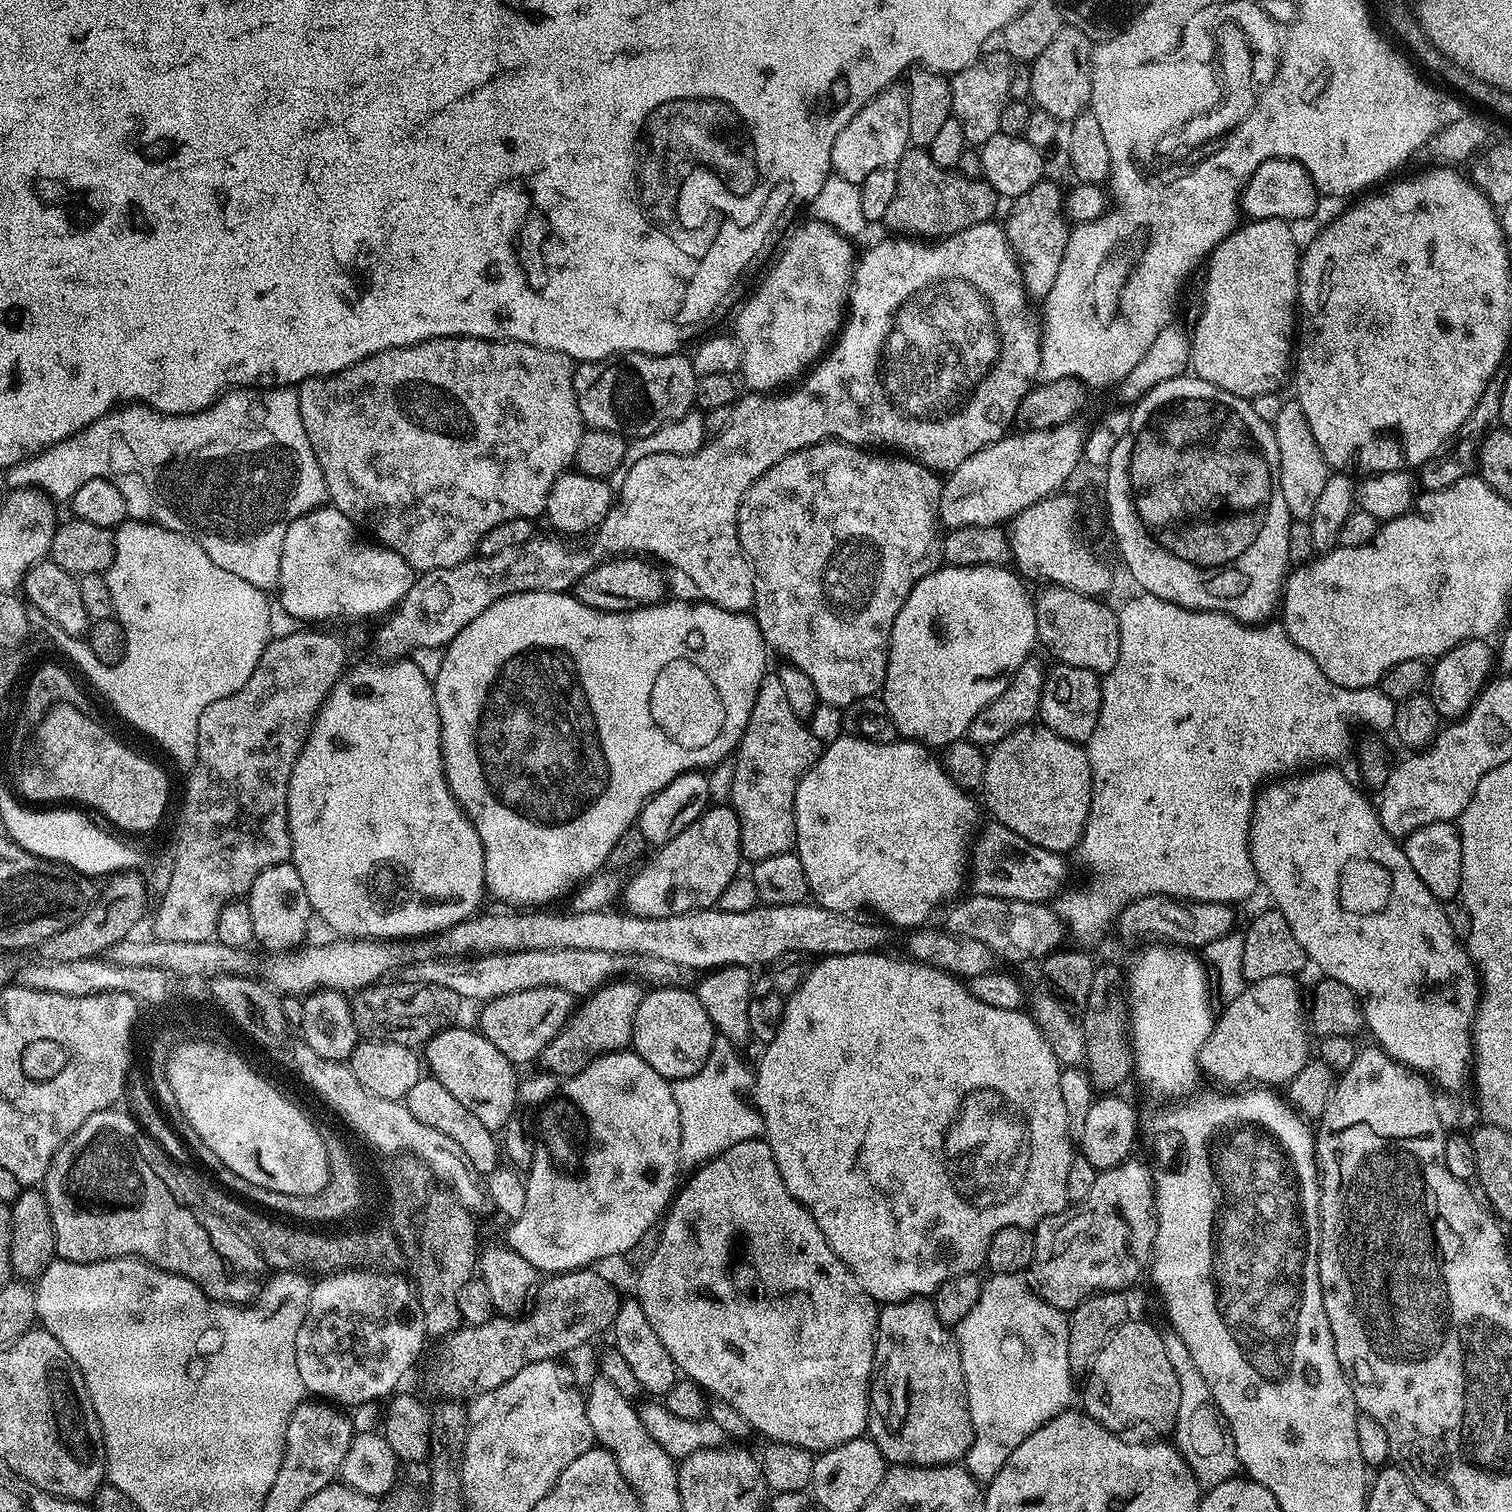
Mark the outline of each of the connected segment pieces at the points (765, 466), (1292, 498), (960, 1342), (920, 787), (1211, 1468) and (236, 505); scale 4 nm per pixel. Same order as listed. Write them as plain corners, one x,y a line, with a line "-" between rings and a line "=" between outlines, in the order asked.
989,222
970,226
958,234
945,236
935,242
921,242
916,238
888,239
892,240
878,241
861,260
859,257
855,261
846,301
846,319
827,353
821,356
811,371
799,381
800,388
789,387
775,394
749,391
748,396
741,395
732,405
733,417
730,420
730,426
726,427
726,430
715,433
694,454
685,456
682,454
650,454
646,458
638,458
638,462
634,462
634,466
628,468
626,482
622,482
622,490
615,497
611,510
608,511
602,523
596,527
595,532
591,533
590,538
573,538
563,534
551,534
552,536
534,534
526,542
522,542
522,546
502,550
502,554
494,554
492,557
477,555
471,560
464,560
458,566
435,568
417,575
409,592
400,600
391,615
384,620
385,624
377,630
376,637
372,640
372,648
380,655
379,659
384,662
397,662
405,659
420,647
443,649
467,624
474,622
474,618
478,618
478,614
482,614
486,606
519,592
568,592
575,589
579,580
586,574
590,574
594,566
606,560
623,557
625,554
647,554
657,561
665,560
670,567
677,568
704,595
701,597
707,603
717,604
718,607
731,612
747,613
754,605
756,572
752,569
752,561
744,555
744,548
740,544
740,531
736,523
744,496
750,490
750,486
754,486
754,482
762,478
766,470
770,470
770,466
782,462
782,458
803,448
812,448
815,444
825,442
839,442
853,446
867,446
872,450
891,450
907,459
917,460
937,474
948,474
953,468
962,466
962,462
966,462
970,454
978,454
978,450
998,442
1013,427
1016,411
1022,398
1026,398
1026,394
1037,383
1042,351
1042,324
1039,319
1035,320
1032,317
1032,308
1028,305
1030,293
1025,287
1023,270
1008,242
1007,234
1004,233
999,223
=
1294,398
1283,401
1278,418
1271,426
1274,438
1278,442
1280,485
1282,498
1286,498
1288,514
1293,520
1307,520
1328,481
1330,475
1328,463
1322,458
1322,450
1318,450
1318,442
1314,442
1310,422
1306,422
1306,414
1302,414
1302,406
=
998,1273
989,1275
988,1278
989,1280
985,1279
982,1283
982,1294
978,1294
977,1304
971,1308
970,1314
966,1314
966,1318
962,1318
962,1322
955,1325
954,1328
956,1345
962,1358
962,1374
966,1378
966,1386
968,1387
968,1409
972,1423
972,1445
966,1457
966,1467
971,1476
975,1476
980,1482
993,1480
998,1474
998,1470
1002,1470
1002,1466
1006,1466
1006,1458
1010,1458
1010,1454
1014,1454
1014,1450
1018,1446
1022,1446
1022,1442
1026,1442
1026,1438
1030,1438
1030,1434
1034,1434
1034,1430
1038,1430
1046,1422
1053,1420
1060,1412
1069,1411
1071,1404
1068,1403
1072,1400
1072,1376
1074,1376
1074,1370
1070,1366
1070,1358
1068,1357
1070,1350
1068,1316
1061,1309
1046,1303
1032,1289
1031,1283
1021,1274
=
847,734
840,736
833,744
827,745
817,756
814,766
800,780
796,791
796,842
794,851
800,857
806,870
808,887
815,903
832,911
847,914
855,913
855,908
877,908
897,929
915,929
915,924
924,926
929,923
928,915
943,900
951,901
956,891
964,884
964,871
968,868
968,851
972,839
980,828
980,808
969,789
963,788
954,780
944,767
941,757
927,744
914,740
897,738
890,744
875,744
872,740
859,740
=
1176,1334
1164,1336
1166,1358
1170,1358
1170,1366
1174,1366
1174,1374
1178,1374
1178,1418
1174,1429
1175,1447
1180,1449
1184,1460
1192,1467
1194,1478
1201,1489
1222,1486
1222,1482
1231,1480
1237,1475
1240,1463
1234,1446
1234,1438
1226,1418
1218,1410
1214,1398
1210,1394
1210,1386
1196,1372
1192,1360
1186,1350
1186,1342
1182,1342
=
295,387
291,388
233,388
221,395
210,407
189,416
165,416
163,412
155,412
147,406
122,406
117,410
95,420
81,432
76,432
57,444
51,444
37,456
23,460
13,468
3,469
2,476
12,490
35,490
43,493
53,502
71,501
73,494
82,486
82,482
90,482
94,478
102,478
118,486
118,494
126,498
126,510
134,520
146,520
160,524
166,530
181,532
191,536
193,540
210,554
210,562
222,566
222,570
230,570
230,574
238,574
238,578
246,578
250,586
258,586
263,592
271,593
279,582
279,566
282,558
283,539
286,536
288,524
292,520
306,515
321,507
328,500
326,482
322,478
322,470
318,466
318,458
310,446
310,438
306,438
306,426
302,426
302,410
300,409
300,394

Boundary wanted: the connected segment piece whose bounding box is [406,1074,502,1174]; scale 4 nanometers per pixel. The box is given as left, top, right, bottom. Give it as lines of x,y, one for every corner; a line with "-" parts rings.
431,1074
421,1075
420,1080
410,1086
406,1103
410,1114
414,1114
418,1122
426,1122
426,1126
434,1126
442,1134
446,1134
446,1138
454,1138
454,1142
458,1142
460,1147
461,1157
472,1163
474,1171
487,1174
501,1167
502,1148
498,1143
497,1133
482,1125
474,1114
470,1114

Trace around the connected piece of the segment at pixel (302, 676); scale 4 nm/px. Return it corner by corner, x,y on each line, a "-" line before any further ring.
299,630
286,637
269,639
266,650
262,650
262,658
258,658
258,666
250,678
246,678
246,686
226,698
218,698
218,702
210,702
206,710
202,710
202,718
198,718
198,730
196,731
196,764
187,773
188,789
184,792
184,809
180,812
180,837
174,847
175,868
170,880
169,889
159,897
160,909
156,912
155,939
166,942
202,942
211,941
216,935
216,923
218,914
224,909
225,904
233,898
243,897
252,888
254,878
262,874
275,864
287,864
292,858
292,839
290,838
290,826
288,825
288,791
290,790
290,774
294,770
294,762
302,754
306,746
308,736
315,726
316,717
320,713
328,696
335,690
336,683
346,671
349,663
348,652
344,644
336,636
328,632
305,632

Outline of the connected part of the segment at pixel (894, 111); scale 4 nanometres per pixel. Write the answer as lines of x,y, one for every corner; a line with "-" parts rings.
900,86
879,92
873,100
854,114
848,125
832,141
832,172
847,181
861,184
874,170
891,168
909,151
910,114
905,89

